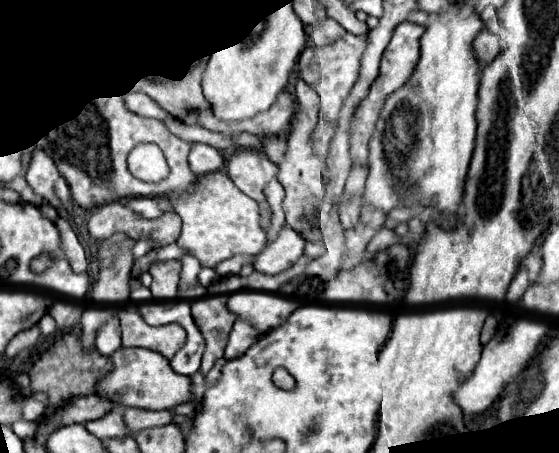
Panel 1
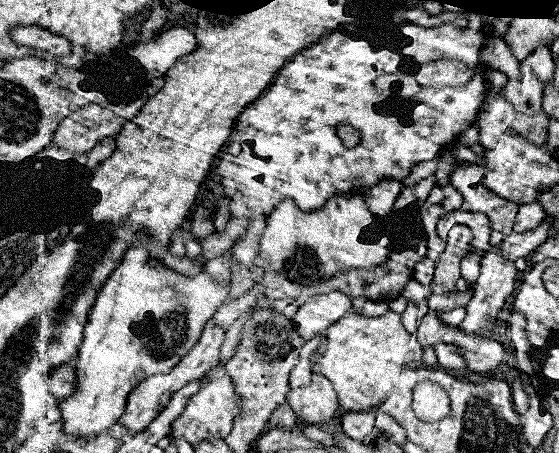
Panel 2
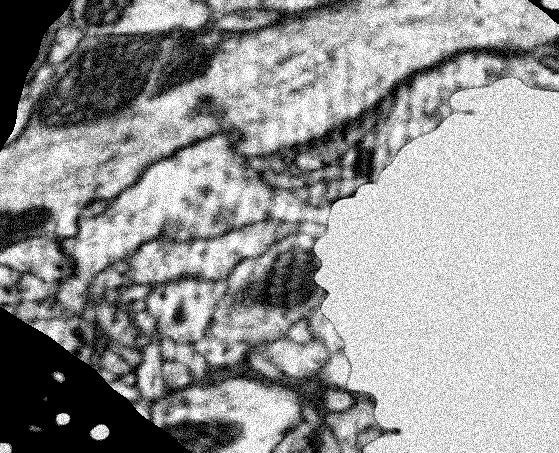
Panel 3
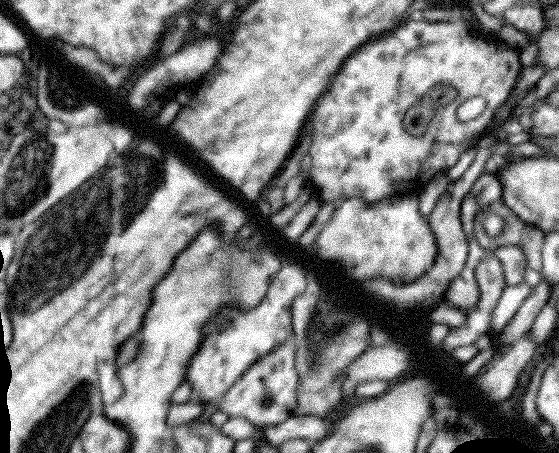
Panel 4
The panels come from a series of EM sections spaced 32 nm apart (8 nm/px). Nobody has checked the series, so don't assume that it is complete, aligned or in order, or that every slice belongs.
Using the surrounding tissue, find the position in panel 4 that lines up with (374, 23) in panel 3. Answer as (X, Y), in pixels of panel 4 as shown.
(232, 103)

